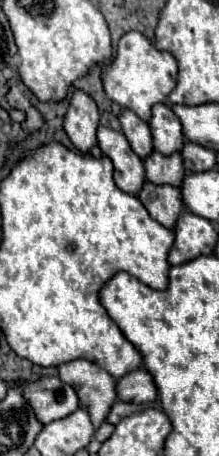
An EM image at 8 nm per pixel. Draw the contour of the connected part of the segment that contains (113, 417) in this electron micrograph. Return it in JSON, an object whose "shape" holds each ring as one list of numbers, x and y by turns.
{"shape":[[114,402,114,406,110,408,110,412,106,416,106,422,118,424,126,414,134,414,138,410,144,410,146,406,158,406,158,402,154,402,154,404,138,404,138,406,130,404,130,402]]}

